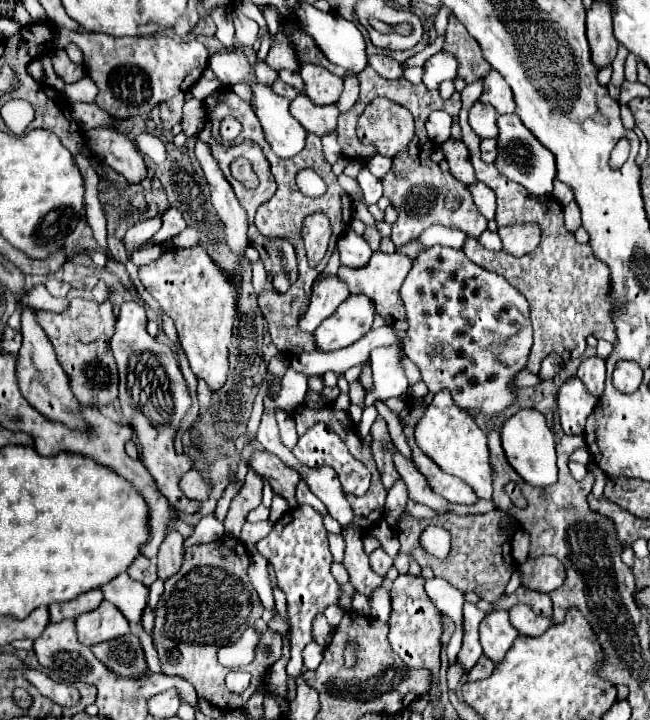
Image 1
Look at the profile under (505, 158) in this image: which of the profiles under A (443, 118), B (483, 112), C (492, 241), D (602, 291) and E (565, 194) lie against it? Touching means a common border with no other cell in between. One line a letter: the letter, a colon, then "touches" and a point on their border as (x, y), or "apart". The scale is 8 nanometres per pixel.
A: apart
B: touches (497, 126)
C: apart
D: touches (518, 183)
E: touches (552, 185)

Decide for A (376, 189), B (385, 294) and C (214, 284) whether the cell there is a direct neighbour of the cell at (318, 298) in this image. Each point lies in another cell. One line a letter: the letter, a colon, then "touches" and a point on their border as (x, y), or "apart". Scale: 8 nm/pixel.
A: apart
B: touches (344, 283)
C: apart

